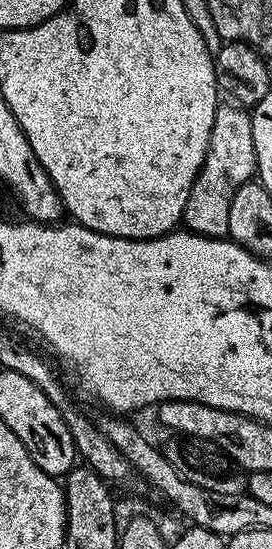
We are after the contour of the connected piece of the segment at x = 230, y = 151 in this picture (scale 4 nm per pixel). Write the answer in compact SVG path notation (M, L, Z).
M220 105L215 112L207 155L183 209L182 225L192 234L204 234L207 238L224 237L229 228L229 204L233 204L233 192L237 192L241 184L252 181L256 174L250 113L235 106Z

